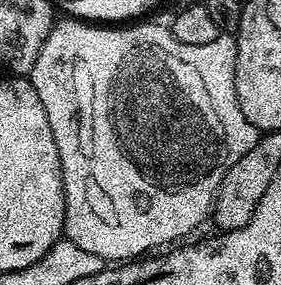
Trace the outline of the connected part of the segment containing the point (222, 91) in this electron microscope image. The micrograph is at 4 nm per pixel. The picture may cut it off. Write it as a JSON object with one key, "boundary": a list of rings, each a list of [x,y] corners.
{"boundary":[[[65,17],[62,23],[60,20],[54,25],[47,41],[43,41],[43,49],[39,49],[39,57],[35,57],[35,65],[27,76],[35,93],[39,93],[39,101],[43,101],[43,109],[47,109],[55,149],[59,149],[65,190],[64,238],[106,261],[133,261],[184,240],[181,239],[184,235],[191,234],[204,219],[206,222],[210,218],[213,198],[227,169],[231,169],[231,165],[235,165],[235,161],[239,161],[247,149],[255,146],[259,138],[257,127],[243,117],[243,109],[239,109],[239,97],[235,93],[236,38],[229,33],[219,33],[215,41],[207,45],[183,45],[183,41],[175,41],[168,26],[145,22],[149,21],[137,21],[132,25],[98,25],[93,21]]]}

